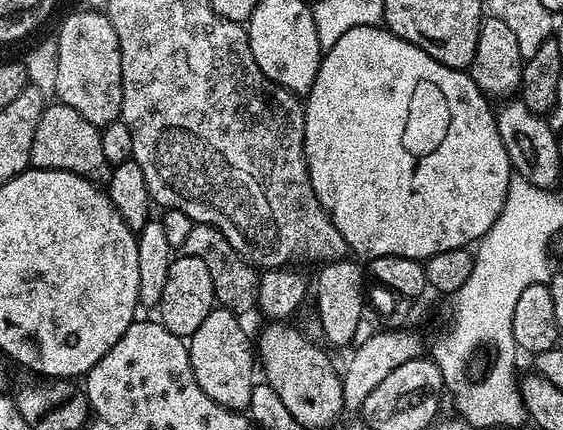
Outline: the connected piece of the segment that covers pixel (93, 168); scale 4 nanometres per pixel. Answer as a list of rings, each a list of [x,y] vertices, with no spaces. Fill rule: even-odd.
[[[59,101],[45,107],[39,128],[35,128],[35,140],[31,140],[29,164],[38,170],[75,172],[75,176],[83,176],[98,184],[108,183],[111,169],[107,156],[103,156],[103,140],[98,126],[83,120],[75,108]]]

